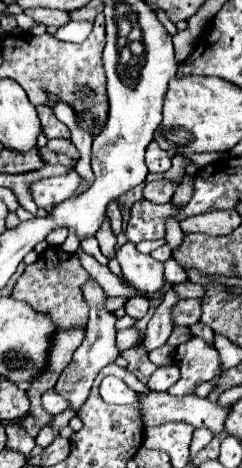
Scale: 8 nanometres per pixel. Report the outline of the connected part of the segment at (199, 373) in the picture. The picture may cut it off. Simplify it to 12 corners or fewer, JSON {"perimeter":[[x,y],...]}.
{"perimeter":[[197,336],[175,350],[181,378],[171,396],[193,394],[223,372],[217,350]]}

